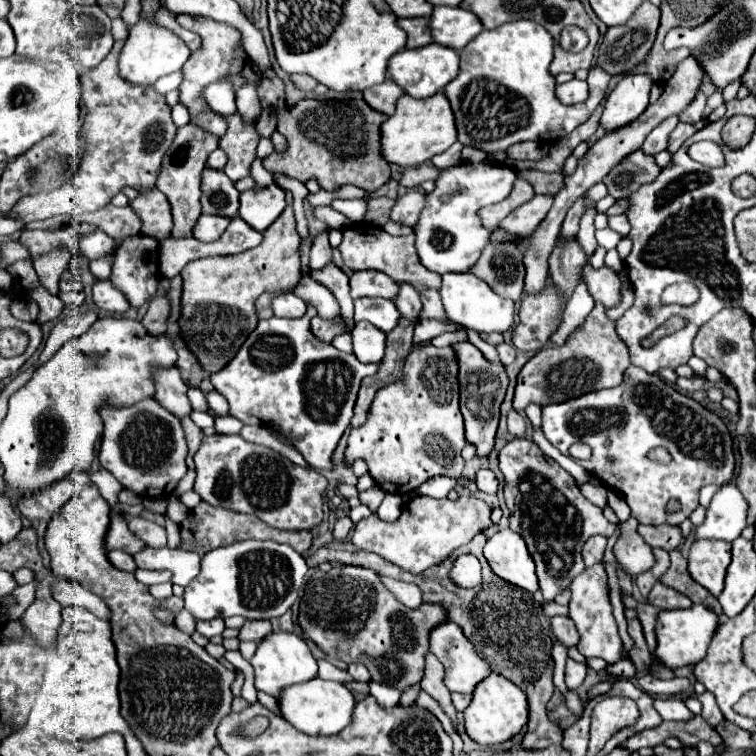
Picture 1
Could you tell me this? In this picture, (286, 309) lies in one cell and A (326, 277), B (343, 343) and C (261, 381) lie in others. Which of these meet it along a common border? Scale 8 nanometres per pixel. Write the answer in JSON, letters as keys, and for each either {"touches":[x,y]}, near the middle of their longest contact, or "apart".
{"A":"apart","B":"apart","C":{"touches":[293,318]}}

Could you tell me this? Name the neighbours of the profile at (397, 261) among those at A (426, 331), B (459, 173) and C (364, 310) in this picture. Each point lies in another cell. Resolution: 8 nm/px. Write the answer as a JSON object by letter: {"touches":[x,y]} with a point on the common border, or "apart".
{"A":"apart","B":{"touches":[419,257]},"C":"apart"}

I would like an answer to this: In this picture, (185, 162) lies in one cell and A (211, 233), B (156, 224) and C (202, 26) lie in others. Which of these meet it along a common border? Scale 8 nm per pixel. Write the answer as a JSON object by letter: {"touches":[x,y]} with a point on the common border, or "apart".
{"A":{"touches":[195,225]},"B":{"touches":[170,207]},"C":{"touches":[206,129]}}

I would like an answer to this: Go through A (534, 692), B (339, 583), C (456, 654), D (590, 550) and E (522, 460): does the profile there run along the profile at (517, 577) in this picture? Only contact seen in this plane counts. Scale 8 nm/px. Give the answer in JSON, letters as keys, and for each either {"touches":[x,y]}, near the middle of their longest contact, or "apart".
{"A":{"touches":[500,576]},"B":"apart","C":"apart","D":"apart","E":{"touches":[529,553]}}

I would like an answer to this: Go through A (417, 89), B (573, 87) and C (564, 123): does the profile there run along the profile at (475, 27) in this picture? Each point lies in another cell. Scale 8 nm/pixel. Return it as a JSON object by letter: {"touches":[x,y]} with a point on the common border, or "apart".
{"A":{"touches":[446,46]},"B":"apart","C":{"touches":[471,40]}}

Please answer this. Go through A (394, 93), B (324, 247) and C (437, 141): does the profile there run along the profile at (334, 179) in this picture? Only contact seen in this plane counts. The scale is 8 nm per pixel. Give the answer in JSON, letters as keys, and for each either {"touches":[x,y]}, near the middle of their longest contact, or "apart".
{"A":{"touches":[372,106]},"B":"apart","C":{"touches":[380,142]}}

